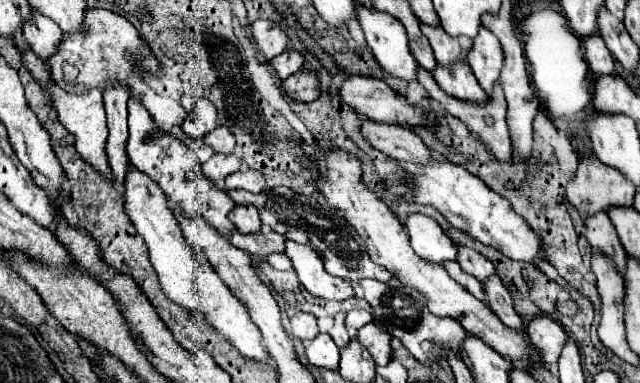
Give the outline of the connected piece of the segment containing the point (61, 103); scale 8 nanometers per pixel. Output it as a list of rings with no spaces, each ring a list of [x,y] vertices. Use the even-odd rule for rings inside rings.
[[[20,47],[20,51],[24,53],[24,65],[34,73],[34,77],[42,83],[44,89],[48,89],[48,95],[52,97],[52,107],[54,111],[58,113],[58,119],[60,123],[76,137],[76,149],[78,153],[92,165],[96,167],[104,177],[112,179],[112,173],[110,173],[110,167],[108,167],[108,161],[106,161],[106,137],[108,137],[108,129],[106,129],[106,113],[104,113],[104,99],[102,99],[102,93],[98,89],[92,89],[88,93],[82,93],[82,95],[72,95],[72,93],[66,93],[64,89],[60,89],[58,85],[54,85],[54,81],[48,77],[48,67],[28,49],[28,47]]]

